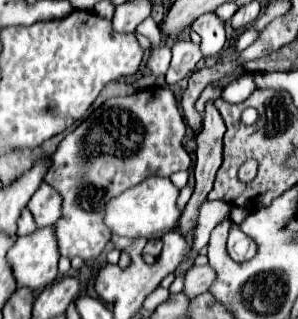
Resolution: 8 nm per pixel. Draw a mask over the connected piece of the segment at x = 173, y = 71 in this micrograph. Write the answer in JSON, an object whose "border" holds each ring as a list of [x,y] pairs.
{"border":[[[175,38],[175,44],[173,44],[173,60],[171,60],[171,66],[167,70],[167,84],[175,84],[179,80],[183,80],[185,76],[189,76],[197,62],[203,58],[199,46],[195,46],[191,40],[187,38]]]}

